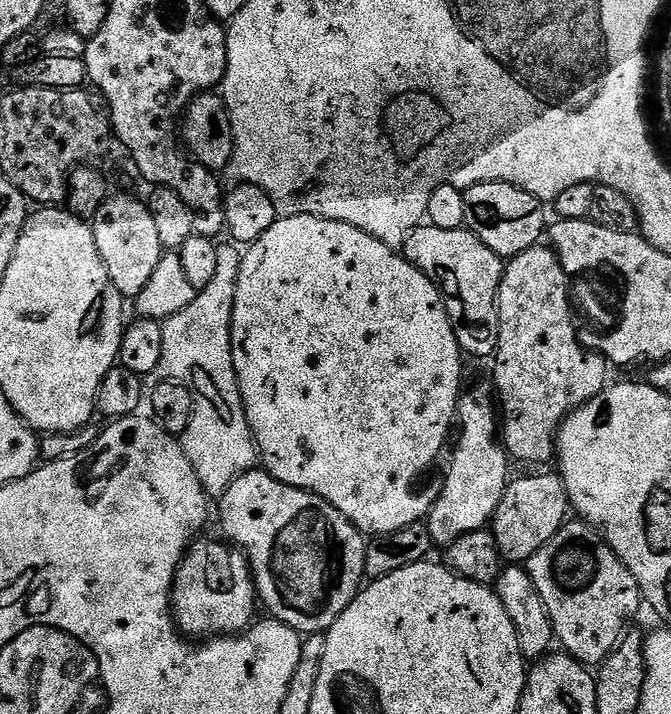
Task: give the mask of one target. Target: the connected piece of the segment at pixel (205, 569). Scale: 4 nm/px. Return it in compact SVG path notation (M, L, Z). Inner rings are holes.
M204 539L193 543L176 571L172 587L173 619L179 631L192 638L238 634L251 625L254 606L258 604L247 556L240 552L233 557L233 549L223 541Z

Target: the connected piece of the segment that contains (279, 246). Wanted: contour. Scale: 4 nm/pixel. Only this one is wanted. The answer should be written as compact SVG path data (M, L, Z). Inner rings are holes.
M310 214L282 216L252 244L243 249L238 270L238 286L234 294L232 315L232 361L242 394L242 406L246 422L256 441L258 460L263 471L286 486L312 492L318 498L330 502L354 526L369 537L390 534L411 524L421 523L432 509L433 497L419 496L412 483L435 462L444 448L448 431L453 431L456 401L460 399L460 360L462 353L450 314L444 305L442 294L436 283L422 270L413 266L397 249L362 234L354 226L337 220L318 218Z

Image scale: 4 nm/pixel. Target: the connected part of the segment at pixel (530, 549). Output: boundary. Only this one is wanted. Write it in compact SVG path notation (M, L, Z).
M559 475L524 476L521 480L513 479L504 491L502 502L492 516L490 531L505 561L526 562L535 552L542 550L554 534L558 534L569 516L568 495Z

